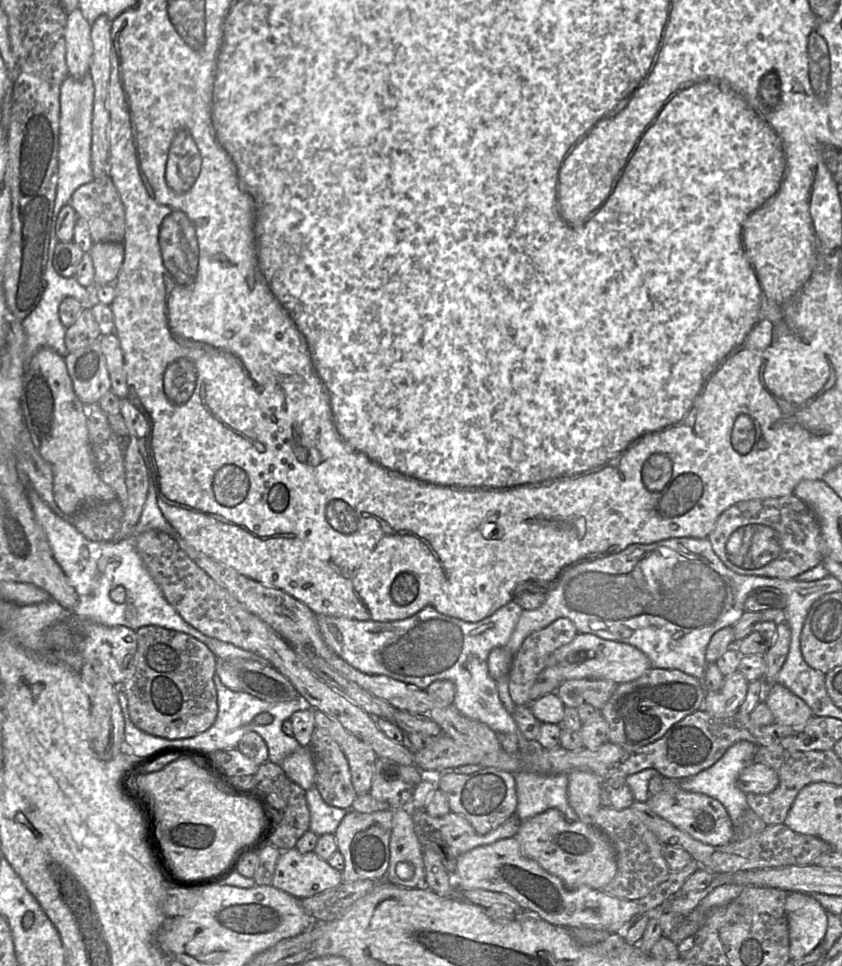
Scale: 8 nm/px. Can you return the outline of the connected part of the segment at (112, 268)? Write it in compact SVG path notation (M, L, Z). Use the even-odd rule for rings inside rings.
M93 242L89 253L94 266L92 289L105 284L114 284L124 259L123 242Z

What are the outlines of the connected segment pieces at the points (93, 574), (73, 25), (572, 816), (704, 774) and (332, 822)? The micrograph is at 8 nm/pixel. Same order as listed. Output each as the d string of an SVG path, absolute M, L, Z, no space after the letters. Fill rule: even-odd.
M29 482L27 495L36 521L45 532L54 559L77 593L78 600L72 609L73 616L109 627L125 626L134 631L148 625L160 626L191 635L205 644L218 660L243 658L269 664L264 658L253 652L201 633L188 624L163 596L159 586L153 580L137 552L136 538L147 530L156 529L168 534L176 541L178 546L181 543L176 537L176 530L166 521L158 507L157 495L152 483L148 482L147 498L137 524L127 537L118 542L87 539L75 528L70 518L55 513L41 499ZM98 566L102 572L98 571ZM117 586L123 586L126 592L125 600L121 603L114 602L110 597L110 592ZM129 606L136 609L136 615L134 618L126 619L125 611Z
M79 8L67 14L65 27L68 75L82 78L89 73L93 44L91 25Z
M520 770L512 773L516 781L516 816L521 822L555 808L570 821L580 821L567 799L568 774L539 774Z
M741 740L730 746L722 757L712 766L702 770L696 775L685 779L680 779L679 787L684 791L702 793L710 796L719 802L727 810L727 813L734 827L734 839L736 837L736 827L740 825L740 817L749 808L746 801L746 794L737 786L737 778L742 769L752 760L757 752L757 746L746 740Z
M316 786L306 790L306 802L310 812L309 830L317 835L335 834L338 825L349 810L327 804Z

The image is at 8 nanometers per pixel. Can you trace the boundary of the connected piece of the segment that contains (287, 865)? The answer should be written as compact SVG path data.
M294 847L282 851L272 886L297 899L304 899L334 888L342 881L342 873L314 851L301 853Z

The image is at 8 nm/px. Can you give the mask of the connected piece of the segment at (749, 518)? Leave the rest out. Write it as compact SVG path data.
M793 494L736 503L718 517L708 535L715 554L730 570L743 575L795 579L801 573L817 566L823 560L823 538L813 510Z

